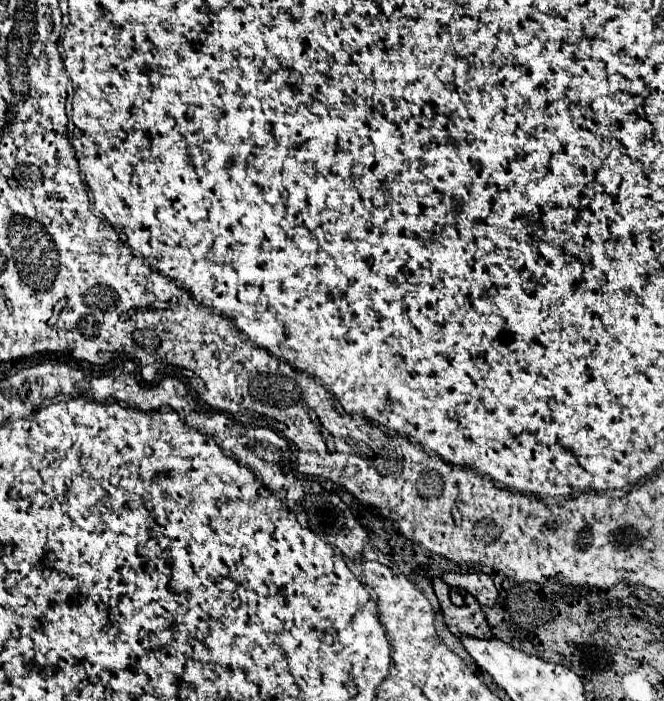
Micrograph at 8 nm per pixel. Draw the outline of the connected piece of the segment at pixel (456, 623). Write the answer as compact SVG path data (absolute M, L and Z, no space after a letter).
M432 578L434 584L434 594L440 600L440 608L442 608L442 616L446 626L450 628L452 634L460 636L460 634L470 634L476 638L488 638L492 636L482 606L476 602L474 596L470 594L462 594L464 596L464 606L454 606L450 602L450 586L442 580L442 578Z

